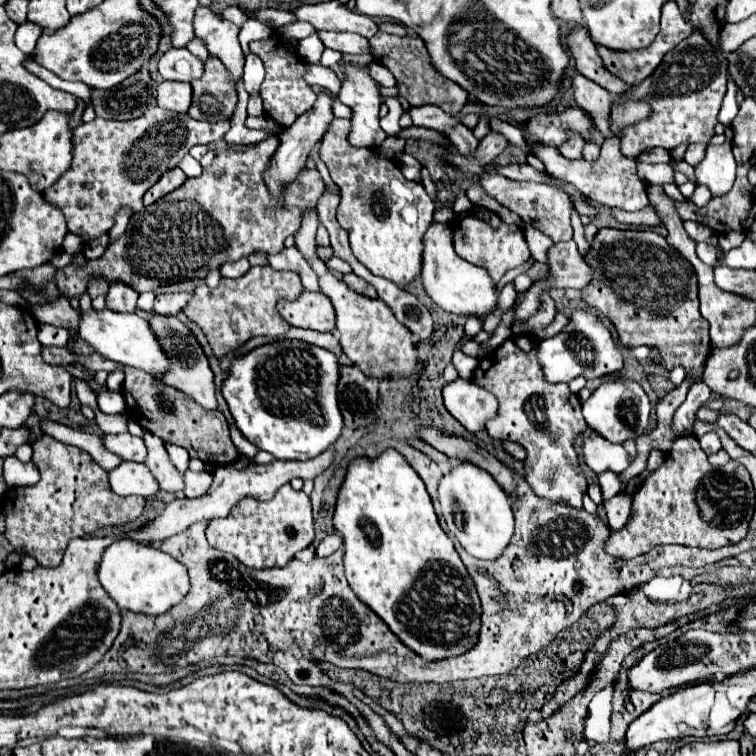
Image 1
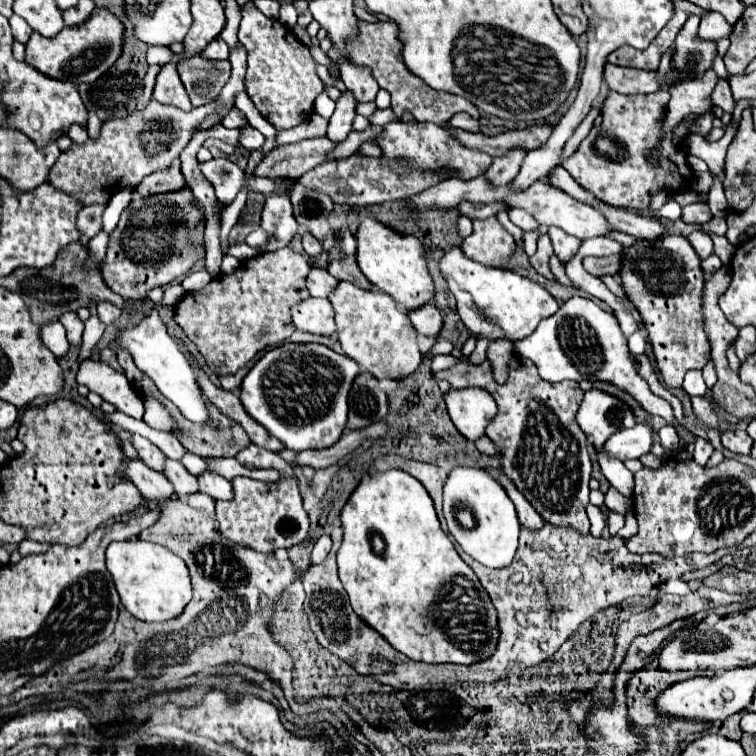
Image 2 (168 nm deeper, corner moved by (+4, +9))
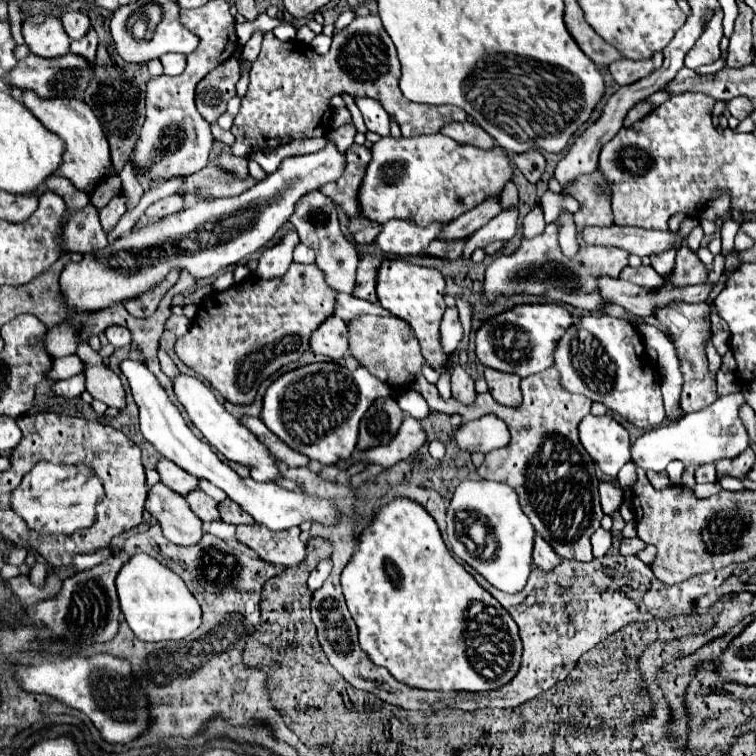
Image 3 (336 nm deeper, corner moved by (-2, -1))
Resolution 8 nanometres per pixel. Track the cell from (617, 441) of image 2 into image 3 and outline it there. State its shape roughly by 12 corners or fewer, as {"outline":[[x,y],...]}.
{"outline":[[736,391],[646,431],[632,461],[706,465],[748,449]]}

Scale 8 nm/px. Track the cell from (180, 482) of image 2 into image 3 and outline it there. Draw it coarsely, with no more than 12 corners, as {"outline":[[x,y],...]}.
{"outline":[[204,491],[188,493],[192,511],[202,521],[220,521],[218,503]]}

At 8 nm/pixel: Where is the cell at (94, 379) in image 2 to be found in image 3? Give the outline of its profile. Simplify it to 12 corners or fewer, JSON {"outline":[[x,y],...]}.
{"outline":[[88,343],[78,347],[86,391],[108,407],[124,409],[120,377]]}

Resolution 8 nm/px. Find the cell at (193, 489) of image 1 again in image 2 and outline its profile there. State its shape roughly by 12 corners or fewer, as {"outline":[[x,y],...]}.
{"outline":[[204,471],[196,479],[200,493],[212,499],[232,499],[224,477]]}

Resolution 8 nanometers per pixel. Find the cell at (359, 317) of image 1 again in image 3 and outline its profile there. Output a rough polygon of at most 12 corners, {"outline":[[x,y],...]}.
{"outline":[[398,317],[348,323],[350,353],[380,381],[408,389],[424,365]]}

